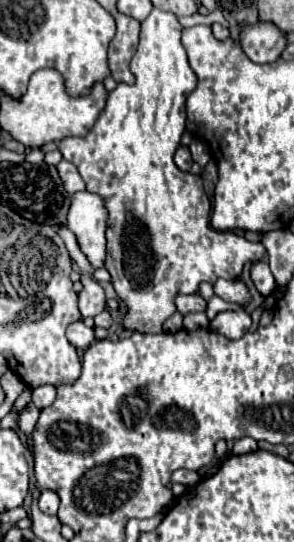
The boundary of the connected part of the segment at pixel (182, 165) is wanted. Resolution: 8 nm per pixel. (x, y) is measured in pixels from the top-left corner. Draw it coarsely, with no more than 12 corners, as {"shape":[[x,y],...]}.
{"shape":[[180,146],[174,154],[174,162],[180,170],[192,166],[190,150]]}

